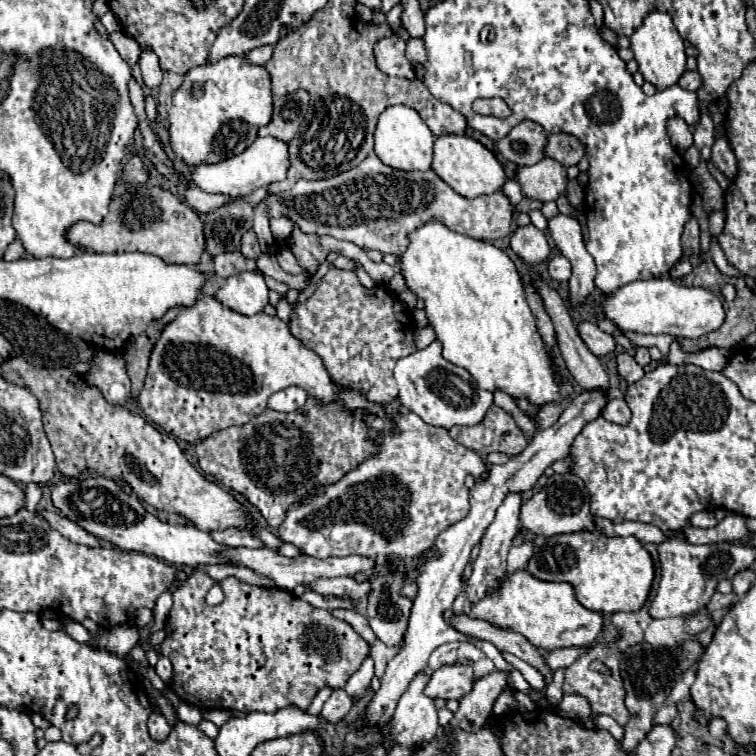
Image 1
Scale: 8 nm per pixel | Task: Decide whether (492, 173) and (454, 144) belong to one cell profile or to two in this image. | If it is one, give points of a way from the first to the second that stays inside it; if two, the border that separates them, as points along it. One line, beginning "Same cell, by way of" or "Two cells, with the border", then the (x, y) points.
Same cell, by way of (474, 155)

